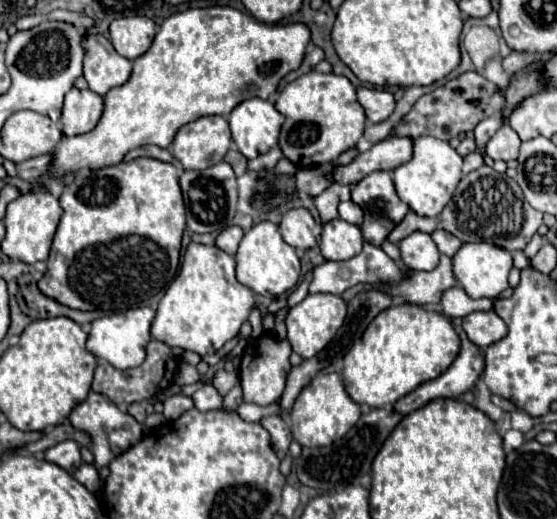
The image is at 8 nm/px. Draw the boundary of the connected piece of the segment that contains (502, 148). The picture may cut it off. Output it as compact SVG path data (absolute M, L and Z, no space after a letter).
M503 123L501 129L487 143L487 155L493 161L511 161L517 159L519 147L521 147L519 135L509 127L509 123Z

